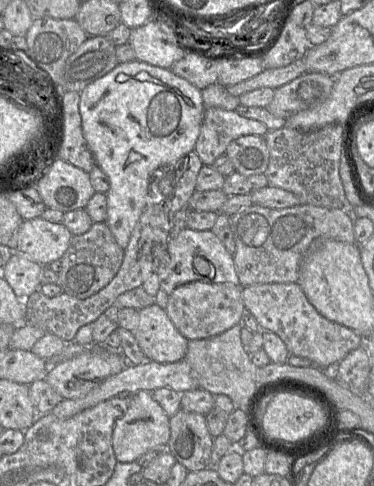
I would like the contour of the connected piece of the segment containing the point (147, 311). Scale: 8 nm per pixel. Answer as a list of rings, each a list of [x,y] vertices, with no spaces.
[[[154,303],[138,310],[138,314],[138,325],[131,332],[150,361],[174,363],[185,358],[188,340],[176,329],[165,309]]]

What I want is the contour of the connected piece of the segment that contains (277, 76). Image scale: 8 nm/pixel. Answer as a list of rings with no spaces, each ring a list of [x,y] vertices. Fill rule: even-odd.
[[[302,59],[296,60],[293,63],[271,69],[264,69],[260,74],[242,81],[238,84],[226,86],[226,91],[233,96],[239,97],[244,93],[259,89],[272,88],[277,89],[297,77],[307,72],[307,66]]]

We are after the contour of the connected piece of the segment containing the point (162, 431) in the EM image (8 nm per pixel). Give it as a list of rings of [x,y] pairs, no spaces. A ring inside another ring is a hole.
[[[147,390],[131,394],[127,412],[117,419],[112,433],[112,447],[118,462],[135,462],[141,455],[160,445],[167,445],[170,439],[170,417]]]

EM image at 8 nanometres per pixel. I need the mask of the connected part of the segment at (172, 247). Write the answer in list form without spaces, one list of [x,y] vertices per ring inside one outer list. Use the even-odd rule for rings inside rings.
[[[185,228],[176,236],[170,236],[169,233],[165,246],[153,247],[152,262],[153,272],[159,278],[160,289],[169,295],[178,286],[193,281],[240,285],[233,255],[211,230],[197,231]]]

